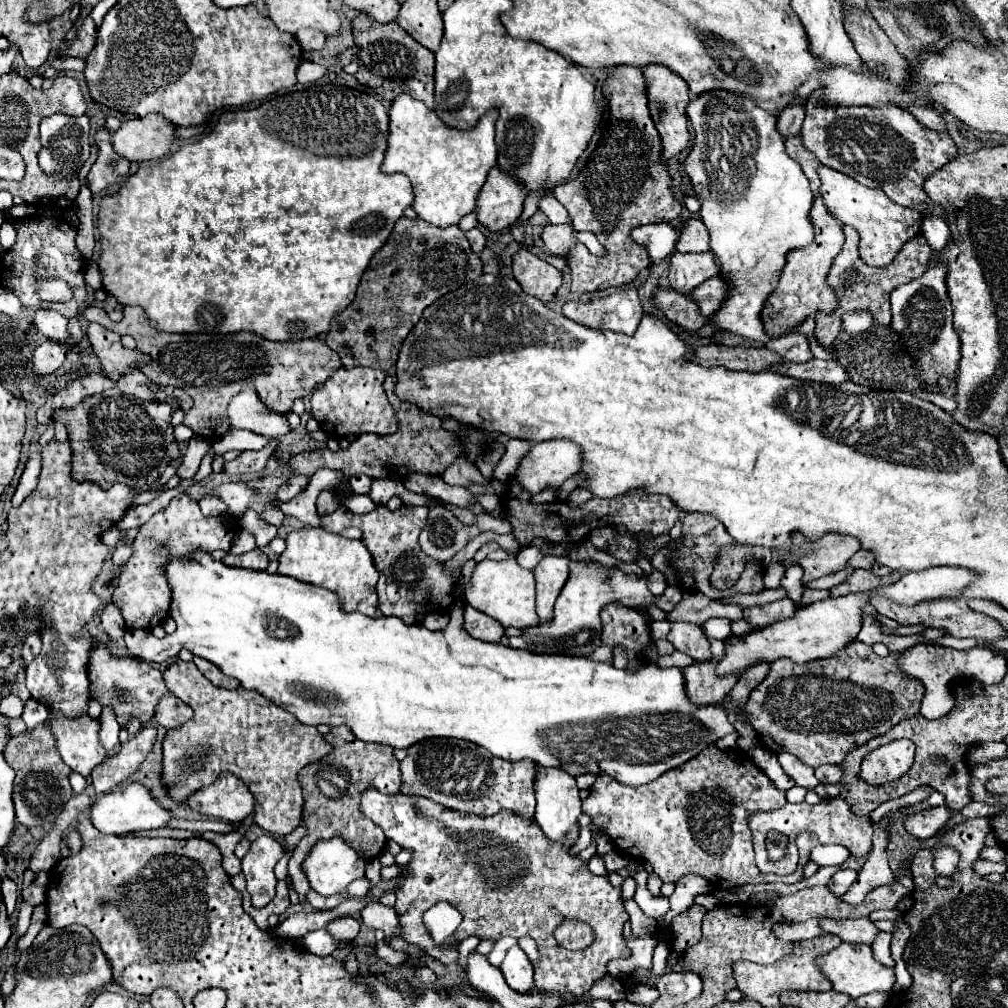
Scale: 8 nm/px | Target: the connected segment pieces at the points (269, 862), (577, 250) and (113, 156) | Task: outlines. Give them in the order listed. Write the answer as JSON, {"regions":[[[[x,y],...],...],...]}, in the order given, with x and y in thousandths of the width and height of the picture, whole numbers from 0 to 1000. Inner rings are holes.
{"regions":[[[[258,828],[240,852],[240,866],[244,870],[250,896],[254,900],[262,900],[272,892],[276,876],[272,860],[280,848],[280,838],[270,828]]],[[[607,66],[605,76],[599,82],[599,90],[605,98],[603,128],[597,130],[595,142],[587,152],[573,178],[567,178],[550,188],[550,195],[562,205],[567,217],[569,229],[585,229],[603,249],[601,255],[589,255],[581,245],[567,245],[562,253],[567,289],[589,291],[603,285],[617,285],[627,281],[637,267],[645,263],[639,245],[625,237],[625,229],[633,223],[651,219],[671,219],[677,203],[665,189],[663,166],[657,158],[655,134],[643,112],[637,68],[633,66]]],[[[103,124],[97,126],[93,134],[93,142],[97,146],[97,158],[87,172],[87,186],[93,193],[103,191],[111,184],[115,184],[121,176],[127,174],[127,168],[129,168],[129,162],[113,150],[111,134],[113,132]]]]}

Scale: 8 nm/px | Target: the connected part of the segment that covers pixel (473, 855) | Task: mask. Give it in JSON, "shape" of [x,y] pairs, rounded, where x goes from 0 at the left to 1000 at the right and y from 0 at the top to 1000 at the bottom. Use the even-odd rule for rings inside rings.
{"shape":[[[365,783],[359,789],[357,805],[365,809],[365,813],[369,813],[375,820],[379,820],[385,832],[393,834],[399,842],[409,844],[409,852],[403,858],[401,874],[393,882],[391,902],[395,906],[397,922],[387,930],[399,930],[403,936],[417,939],[429,951],[435,951],[438,955],[450,955],[454,951],[454,943],[452,943],[454,938],[466,928],[472,928],[478,934],[480,932],[494,934],[500,928],[512,932],[524,928],[532,934],[536,945],[536,951],[530,957],[532,979],[538,985],[548,985],[548,987],[567,985],[575,989],[581,983],[585,983],[589,973],[601,967],[603,953],[613,949],[625,949],[625,943],[617,930],[617,918],[623,914],[623,906],[619,904],[619,898],[615,894],[615,882],[605,878],[603,868],[585,866],[581,854],[577,854],[573,848],[565,848],[565,842],[573,832],[573,824],[575,824],[573,816],[563,826],[562,834],[552,836],[538,826],[532,814],[520,813],[510,805],[496,805],[486,811],[466,809],[466,807],[446,805],[440,799],[435,799],[423,791],[405,791],[405,789],[385,791],[373,783]],[[435,894],[452,898],[452,902],[458,906],[458,916],[454,918],[450,928],[446,928],[438,938],[433,938],[429,934],[427,924],[419,914],[419,908]],[[560,910],[571,910],[589,922],[591,932],[583,941],[563,943],[552,936],[548,924]]]}

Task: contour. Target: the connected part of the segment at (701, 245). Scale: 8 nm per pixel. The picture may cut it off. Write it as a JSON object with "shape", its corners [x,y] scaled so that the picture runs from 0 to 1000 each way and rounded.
{"shape":[[[683,217],[673,223],[675,235],[671,241],[673,249],[704,249],[702,229],[694,217]]]}

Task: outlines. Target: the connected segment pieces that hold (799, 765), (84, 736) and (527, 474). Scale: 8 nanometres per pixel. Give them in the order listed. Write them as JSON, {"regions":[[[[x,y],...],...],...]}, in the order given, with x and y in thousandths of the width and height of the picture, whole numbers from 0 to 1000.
{"regions":[[[[774,747],[772,749],[772,755],[776,759],[776,763],[794,779],[794,781],[800,781],[800,783],[808,783],[813,779],[813,775],[808,771],[808,763],[798,759],[790,749],[784,749],[784,747]]],[[[83,709],[75,715],[58,711],[54,715],[48,715],[48,719],[52,721],[52,725],[56,729],[58,745],[62,749],[63,757],[71,765],[87,771],[89,765],[107,751],[105,743],[97,735],[99,717],[89,713],[87,709]]],[[[562,436],[530,439],[518,453],[510,475],[512,479],[532,491],[542,483],[554,485],[563,473],[569,473],[575,465],[575,443]]]]}

